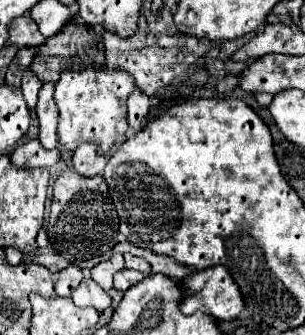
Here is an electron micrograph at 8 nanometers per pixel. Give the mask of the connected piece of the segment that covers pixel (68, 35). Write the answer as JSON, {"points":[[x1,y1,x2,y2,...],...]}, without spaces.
{"points":[[71,19,57,35,45,39,45,43,41,47,37,47,37,53,33,57,31,63,31,71,45,83,45,81,53,81,57,83,59,73,73,69,73,71,81,71,87,67,99,67,105,63,105,49,103,49,103,39,95,33,93,27,89,25,79,25,75,19]]}

